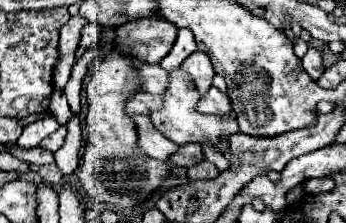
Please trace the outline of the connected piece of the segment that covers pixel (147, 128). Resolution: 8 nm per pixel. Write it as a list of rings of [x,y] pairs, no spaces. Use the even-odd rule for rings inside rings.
[[[132,116],[136,126],[138,126],[138,144],[142,146],[142,152],[148,154],[150,158],[168,162],[172,154],[178,152],[178,148],[174,146],[174,142],[170,142],[166,136],[162,136],[152,120],[148,116]]]

